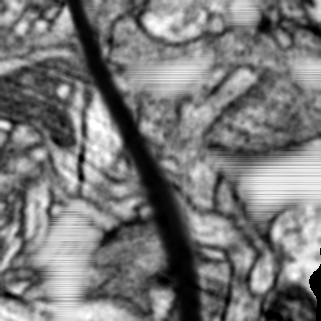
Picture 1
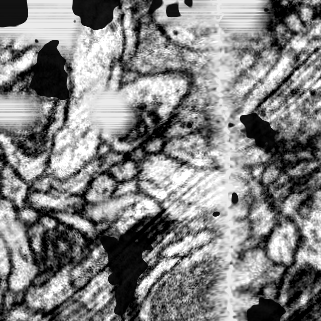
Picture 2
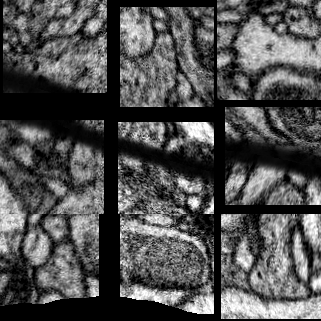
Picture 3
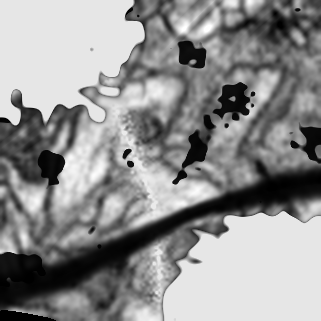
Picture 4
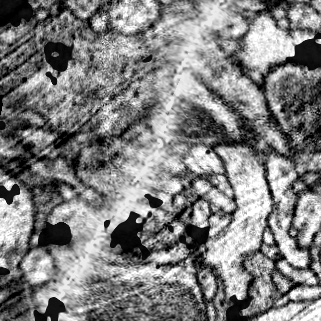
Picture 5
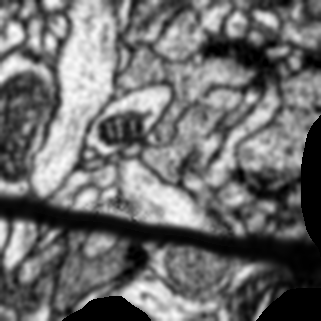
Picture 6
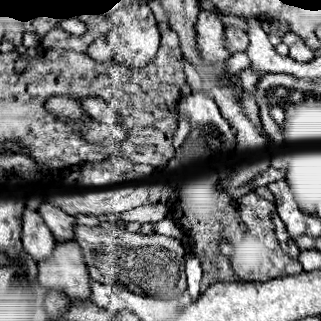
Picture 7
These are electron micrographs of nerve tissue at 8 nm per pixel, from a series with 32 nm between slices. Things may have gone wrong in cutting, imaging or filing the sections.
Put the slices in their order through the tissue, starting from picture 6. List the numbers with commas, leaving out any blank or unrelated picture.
6, 2, 4, 1, 7, 3, 5

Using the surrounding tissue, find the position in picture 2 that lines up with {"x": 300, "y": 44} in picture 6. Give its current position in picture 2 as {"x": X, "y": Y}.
{"x": 311, "y": 3}

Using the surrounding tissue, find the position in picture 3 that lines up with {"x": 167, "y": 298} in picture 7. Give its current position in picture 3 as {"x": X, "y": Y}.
{"x": 187, "y": 285}

